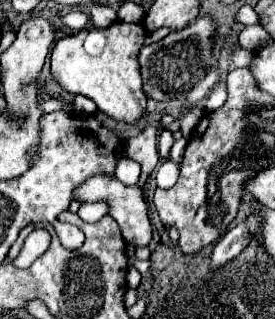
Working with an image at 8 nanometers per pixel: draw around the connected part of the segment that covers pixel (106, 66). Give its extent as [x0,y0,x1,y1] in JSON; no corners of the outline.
[51,20,147,124]

